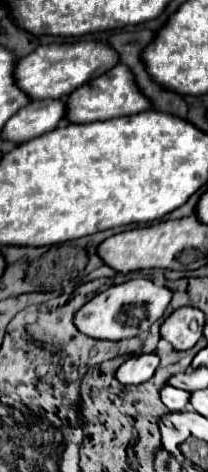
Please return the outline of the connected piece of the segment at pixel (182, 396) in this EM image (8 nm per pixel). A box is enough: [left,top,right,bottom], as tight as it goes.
[162,385,190,411]

